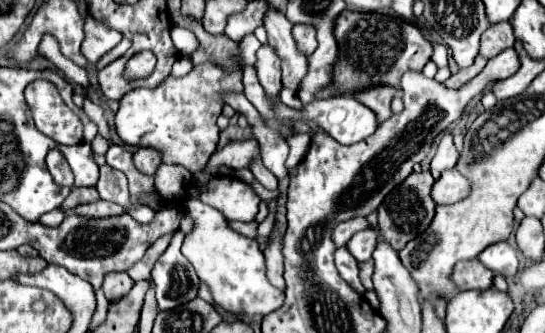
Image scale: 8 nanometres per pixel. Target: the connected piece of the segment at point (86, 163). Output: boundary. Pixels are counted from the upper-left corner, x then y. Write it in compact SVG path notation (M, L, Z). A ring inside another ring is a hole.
M73 105L73 111L79 115L79 119L85 125L85 133L83 133L83 141L79 145L73 147L59 147L59 151L63 153L63 157L67 159L67 163L71 165L71 171L75 175L75 183L73 187L95 187L97 179L99 179L99 167L93 159L93 151L91 151L91 141L97 135L97 127L93 121L87 119L87 115Z

